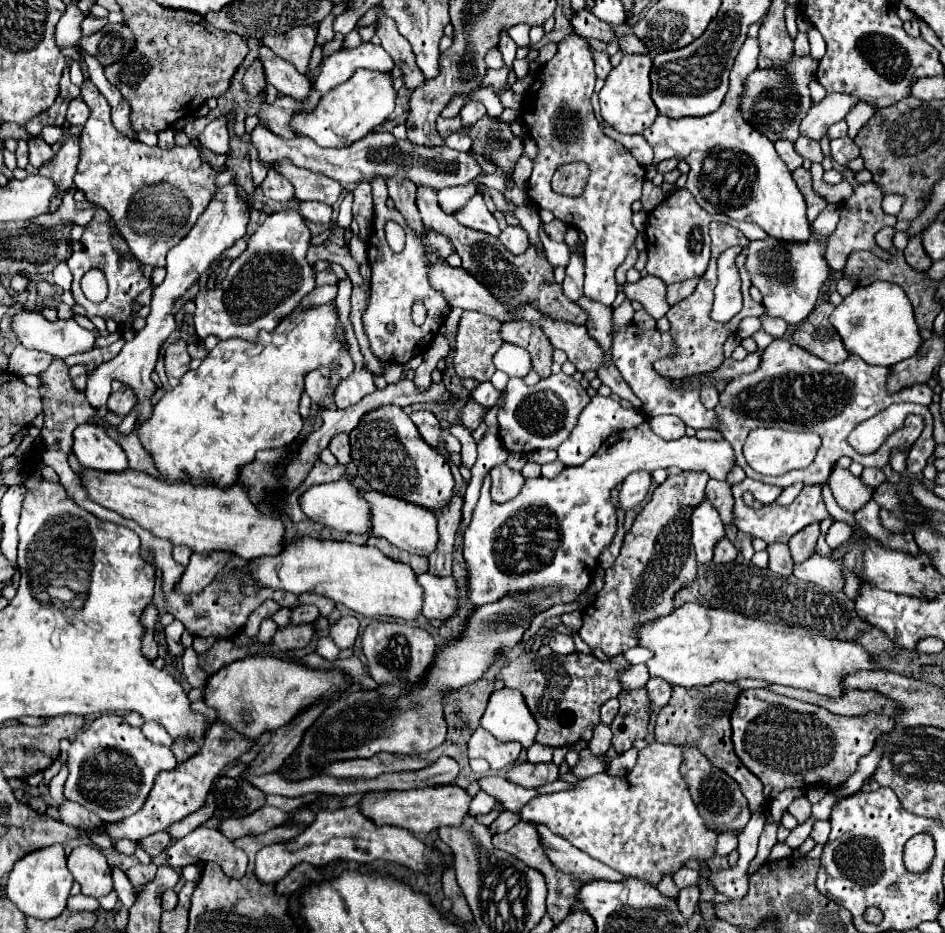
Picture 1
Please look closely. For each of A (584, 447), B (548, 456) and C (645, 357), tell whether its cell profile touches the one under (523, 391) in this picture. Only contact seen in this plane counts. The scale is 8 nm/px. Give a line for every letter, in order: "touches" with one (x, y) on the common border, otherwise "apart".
A: touches (575, 425)
B: touches (542, 449)
C: apart

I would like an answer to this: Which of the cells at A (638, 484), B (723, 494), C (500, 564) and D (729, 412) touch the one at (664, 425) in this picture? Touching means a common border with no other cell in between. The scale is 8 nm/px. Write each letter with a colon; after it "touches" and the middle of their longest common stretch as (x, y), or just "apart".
A: apart
B: apart
C: touches (659, 435)
D: apart

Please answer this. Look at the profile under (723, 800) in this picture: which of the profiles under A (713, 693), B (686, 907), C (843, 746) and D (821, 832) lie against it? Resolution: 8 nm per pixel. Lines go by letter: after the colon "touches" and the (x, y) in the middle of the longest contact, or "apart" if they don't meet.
A: touches (722, 771)
B: apart
C: apart
D: apart

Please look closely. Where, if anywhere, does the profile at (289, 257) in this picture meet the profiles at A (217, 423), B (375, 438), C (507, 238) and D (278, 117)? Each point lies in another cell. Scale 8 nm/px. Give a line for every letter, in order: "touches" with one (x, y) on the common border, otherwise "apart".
A: touches (260, 330)
B: apart
C: apart
D: apart

